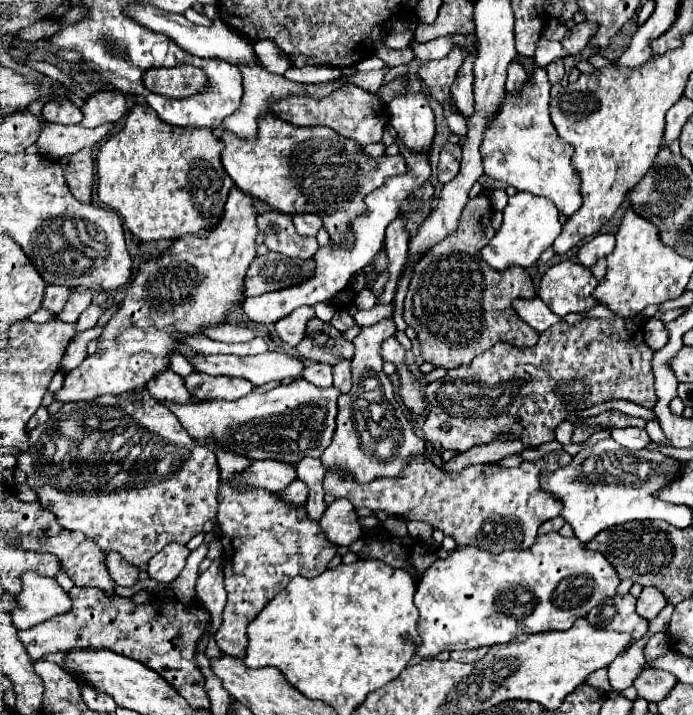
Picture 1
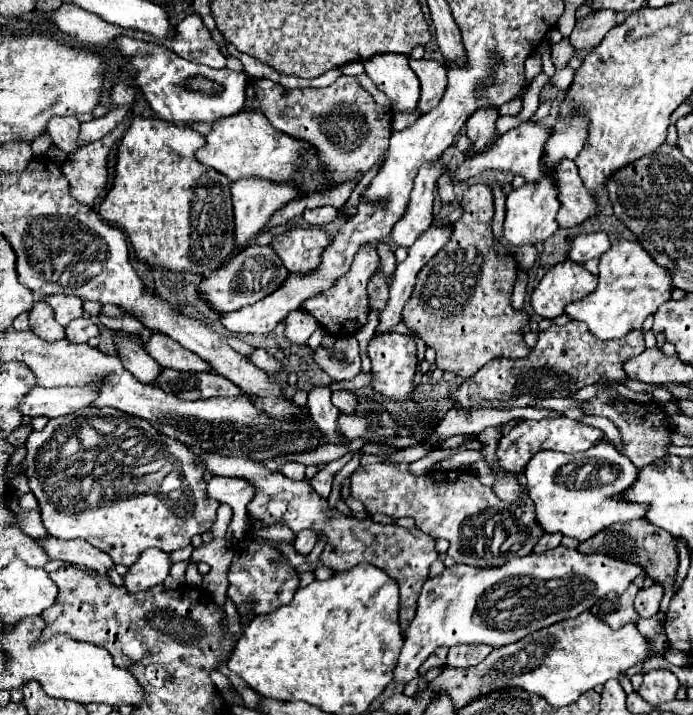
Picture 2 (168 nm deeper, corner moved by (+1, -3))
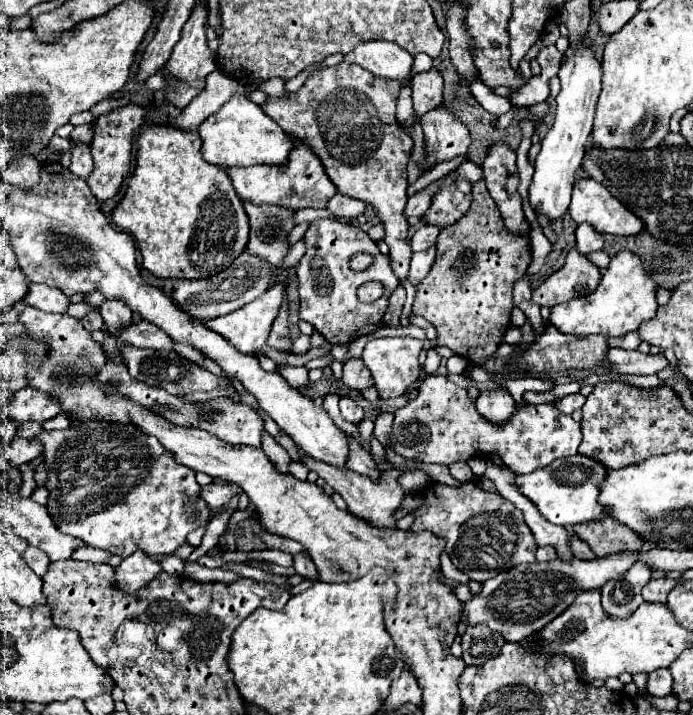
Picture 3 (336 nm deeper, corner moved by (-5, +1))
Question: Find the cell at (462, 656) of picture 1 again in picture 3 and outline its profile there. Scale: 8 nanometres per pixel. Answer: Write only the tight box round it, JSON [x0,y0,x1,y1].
[462,626,504,666]

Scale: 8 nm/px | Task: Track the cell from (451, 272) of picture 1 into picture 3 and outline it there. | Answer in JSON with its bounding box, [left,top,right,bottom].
[412,180,532,364]

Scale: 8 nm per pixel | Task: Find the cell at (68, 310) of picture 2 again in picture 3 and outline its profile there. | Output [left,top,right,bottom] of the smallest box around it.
[24,284,70,314]

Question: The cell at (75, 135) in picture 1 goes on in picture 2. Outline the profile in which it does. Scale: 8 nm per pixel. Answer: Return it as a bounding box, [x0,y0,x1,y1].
[80,104,132,146]

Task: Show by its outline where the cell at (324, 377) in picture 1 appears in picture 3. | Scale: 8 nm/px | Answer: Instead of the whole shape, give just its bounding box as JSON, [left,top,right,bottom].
[346,434,380,480]

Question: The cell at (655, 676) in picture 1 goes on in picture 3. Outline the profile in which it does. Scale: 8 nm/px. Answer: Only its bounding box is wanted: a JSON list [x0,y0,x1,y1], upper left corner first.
[648,668,674,696]

